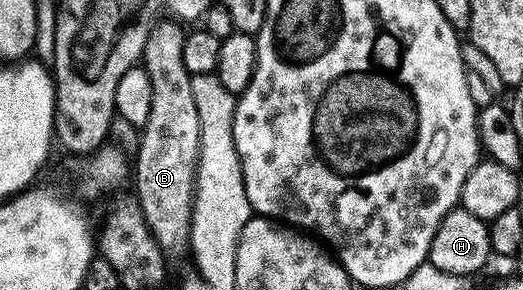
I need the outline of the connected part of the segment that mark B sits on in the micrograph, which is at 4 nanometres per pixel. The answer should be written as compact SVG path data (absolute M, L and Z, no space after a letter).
M162 20L152 28L148 44L144 44L141 65L146 67L148 80L152 80L152 109L148 111L148 124L141 127L138 155L132 158L132 182L136 201L158 247L167 259L187 257L190 249L190 225L194 211L194 181L198 178L200 152L200 112L196 112L196 96L192 88L192 75L184 68L184 40L187 31L177 21Z

